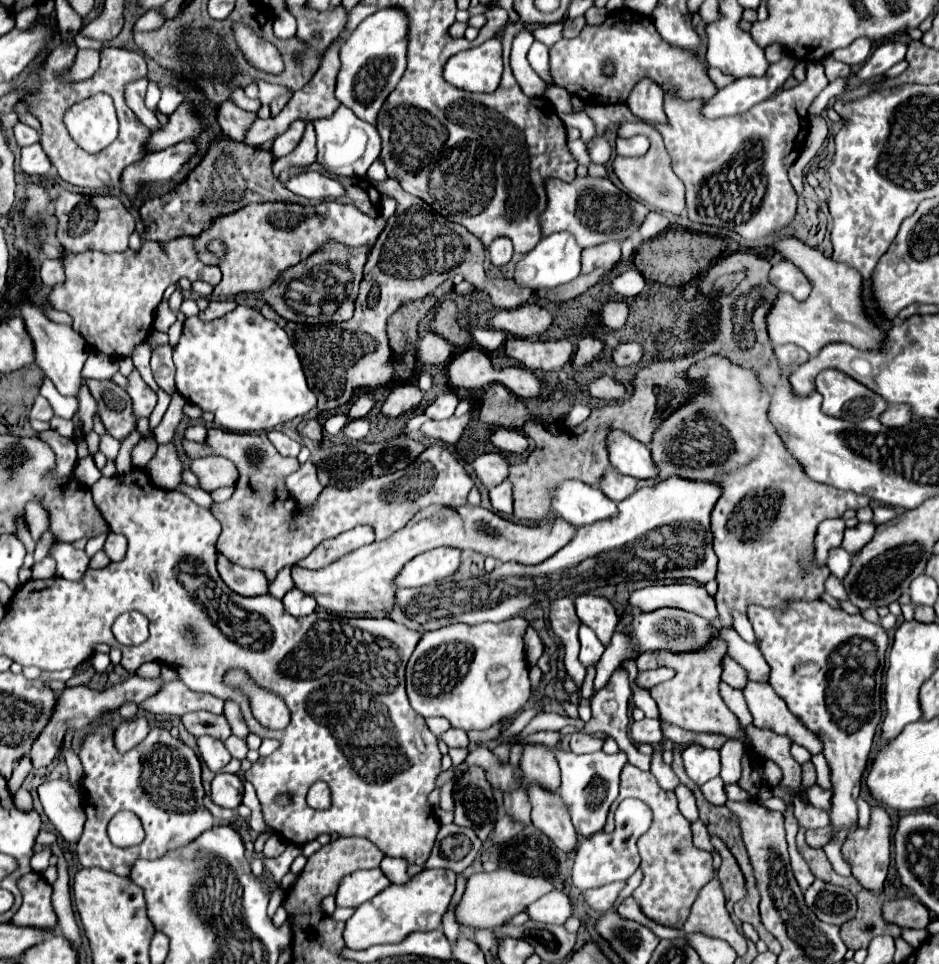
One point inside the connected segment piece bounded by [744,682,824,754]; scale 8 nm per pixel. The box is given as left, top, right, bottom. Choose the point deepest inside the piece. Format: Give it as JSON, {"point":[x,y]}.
{"point":[768,710]}

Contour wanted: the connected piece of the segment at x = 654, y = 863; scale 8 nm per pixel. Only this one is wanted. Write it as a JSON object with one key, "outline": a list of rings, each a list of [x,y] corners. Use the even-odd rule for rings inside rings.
{"outline":[[[626,764],[622,768],[620,794],[610,807],[604,831],[610,833],[614,830],[614,814],[624,798],[640,798],[646,804],[650,804],[650,808],[654,812],[654,820],[652,820],[650,830],[644,836],[640,836],[640,840],[638,840],[638,850],[640,850],[640,858],[642,858],[640,868],[644,872],[644,880],[634,890],[632,896],[636,898],[642,912],[650,920],[654,920],[662,926],[682,928],[688,914],[690,914],[690,906],[696,900],[700,888],[714,878],[712,856],[706,850],[694,848],[690,822],[680,814],[676,794],[662,790],[650,772],[644,772],[632,764]]]}

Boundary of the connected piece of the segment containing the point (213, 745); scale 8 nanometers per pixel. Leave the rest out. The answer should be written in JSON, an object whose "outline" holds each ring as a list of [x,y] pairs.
{"outline":[[[200,736],[198,738],[198,750],[200,750],[200,758],[206,762],[206,766],[212,772],[220,772],[232,760],[224,742],[220,742],[212,736]]]}

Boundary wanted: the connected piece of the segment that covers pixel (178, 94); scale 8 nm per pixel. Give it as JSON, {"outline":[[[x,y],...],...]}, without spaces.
{"outline":[[[166,84],[166,86],[162,88],[162,98],[160,98],[160,102],[158,102],[158,110],[164,112],[164,114],[172,114],[172,112],[180,106],[182,100],[184,100],[182,90],[180,90],[178,86]]]}

